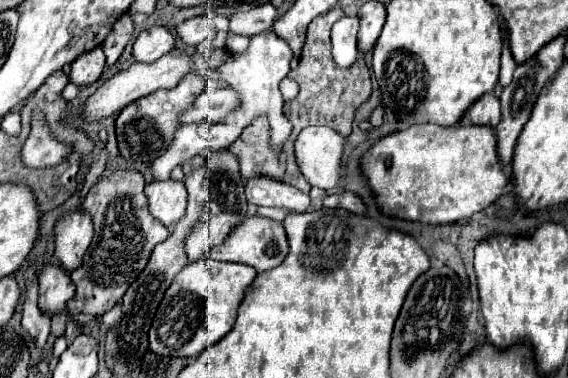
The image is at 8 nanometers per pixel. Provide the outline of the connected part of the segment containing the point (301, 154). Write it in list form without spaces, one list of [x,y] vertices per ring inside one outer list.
[[[309,126],[295,140],[297,164],[311,186],[333,190],[339,184],[341,158],[347,138],[333,128]]]

